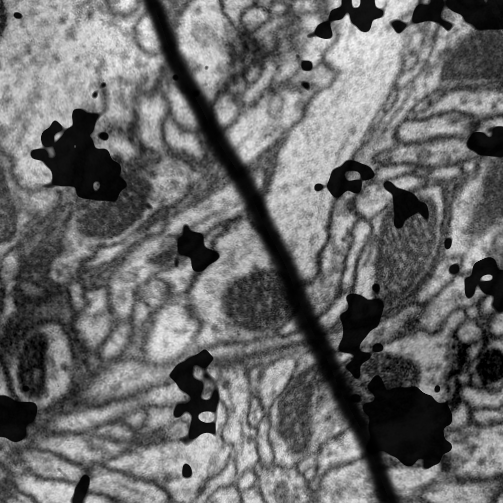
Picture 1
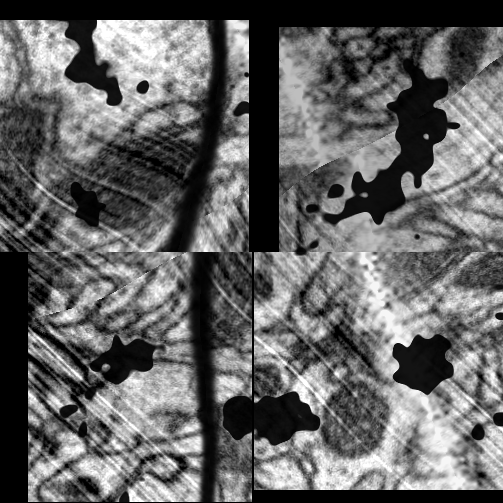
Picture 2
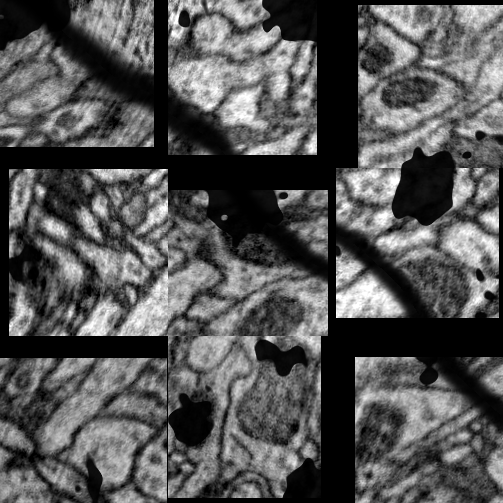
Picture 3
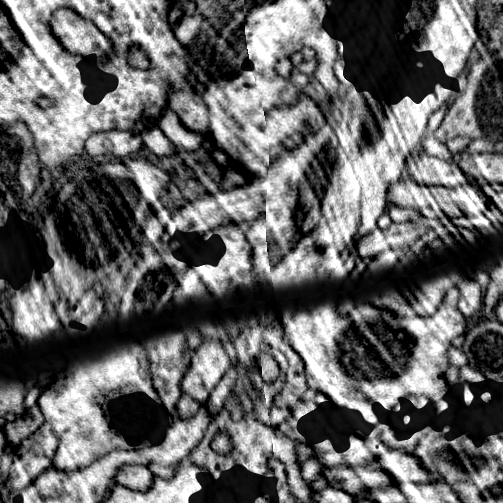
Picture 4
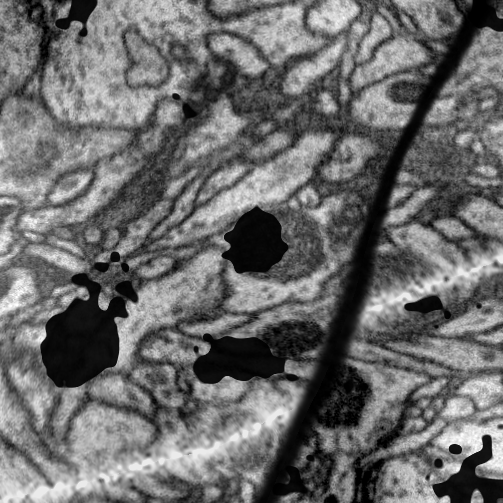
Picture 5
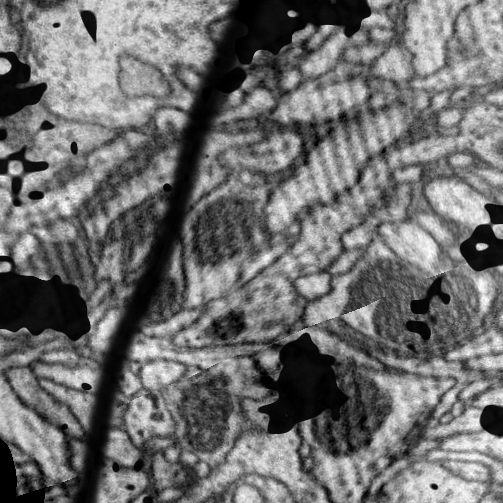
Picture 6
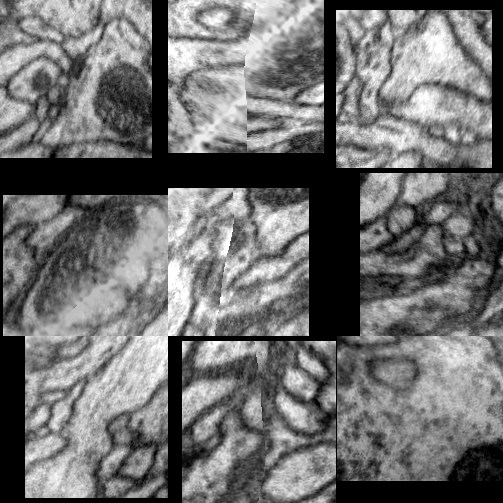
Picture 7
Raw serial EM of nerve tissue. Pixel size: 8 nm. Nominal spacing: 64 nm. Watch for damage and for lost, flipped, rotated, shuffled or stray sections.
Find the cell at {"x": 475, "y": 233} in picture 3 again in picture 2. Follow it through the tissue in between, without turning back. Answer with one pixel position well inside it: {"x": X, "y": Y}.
{"x": 408, "y": 243}

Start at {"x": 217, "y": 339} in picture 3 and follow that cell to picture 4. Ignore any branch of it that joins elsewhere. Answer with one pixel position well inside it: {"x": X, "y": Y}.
{"x": 212, "y": 359}

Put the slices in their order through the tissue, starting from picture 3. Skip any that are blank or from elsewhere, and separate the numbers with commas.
3, 5, 6, 7, 1, 2, 4

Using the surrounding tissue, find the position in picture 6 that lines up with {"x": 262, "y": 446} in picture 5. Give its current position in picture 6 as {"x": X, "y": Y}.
{"x": 213, "y": 431}

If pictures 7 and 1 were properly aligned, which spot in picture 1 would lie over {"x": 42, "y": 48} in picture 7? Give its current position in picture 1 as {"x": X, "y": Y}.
{"x": 500, "y": 396}

